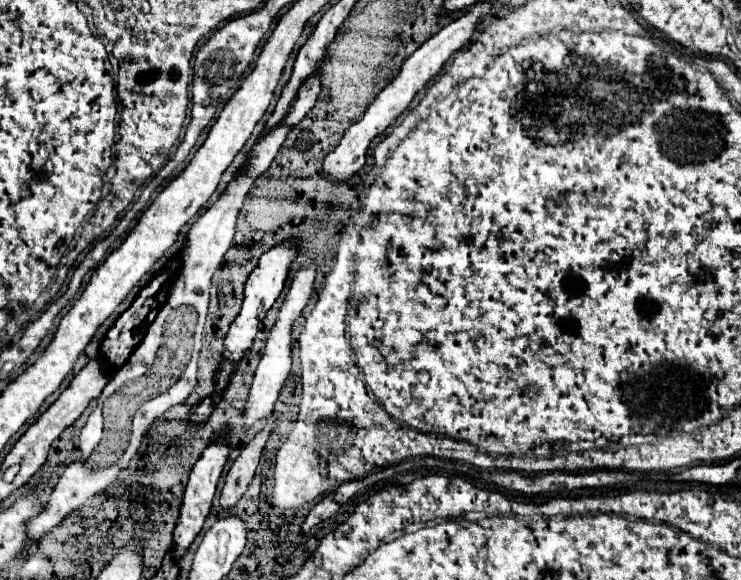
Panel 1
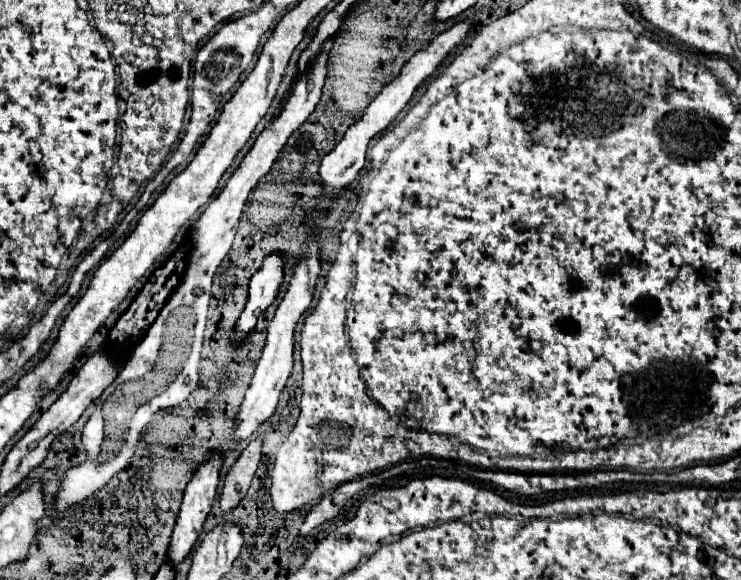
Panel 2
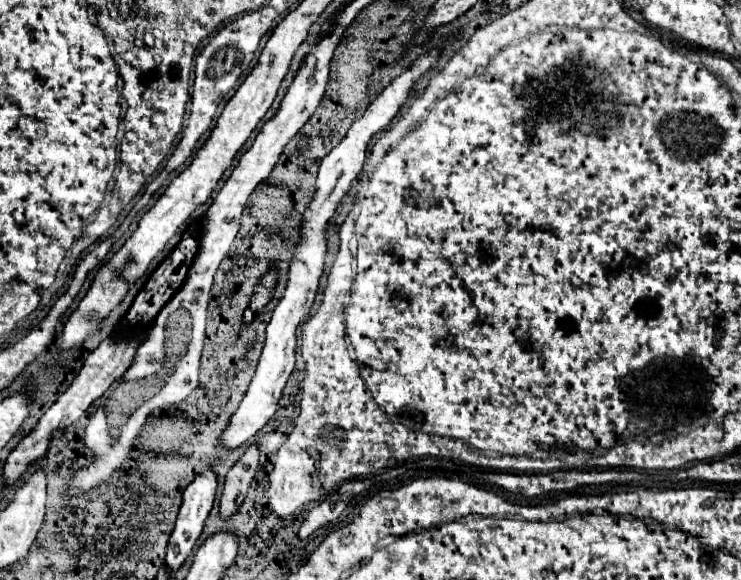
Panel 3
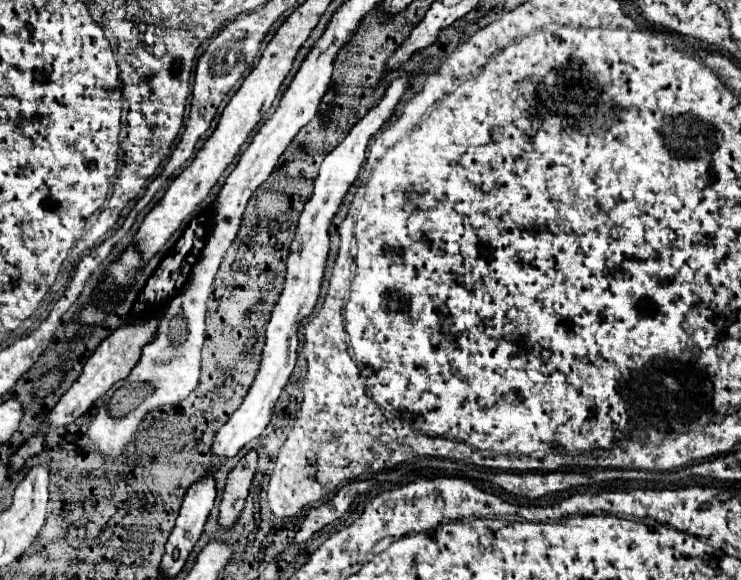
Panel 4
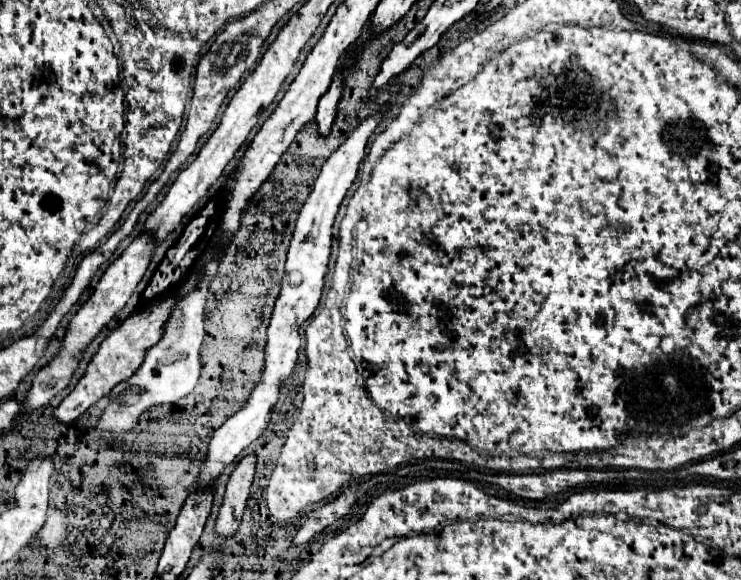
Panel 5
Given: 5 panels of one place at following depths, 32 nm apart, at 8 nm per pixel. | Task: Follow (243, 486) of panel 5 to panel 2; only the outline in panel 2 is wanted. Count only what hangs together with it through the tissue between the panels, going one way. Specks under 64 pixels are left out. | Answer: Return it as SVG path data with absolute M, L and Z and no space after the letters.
M258 436L256 440L252 440L242 450L240 458L228 470L228 474L224 478L222 496L220 496L220 506L222 506L224 512L228 512L230 508L234 508L246 496L246 490L248 490L252 478L254 478L254 472L258 468L258 462L260 462L262 444L264 444L264 438L262 436Z

